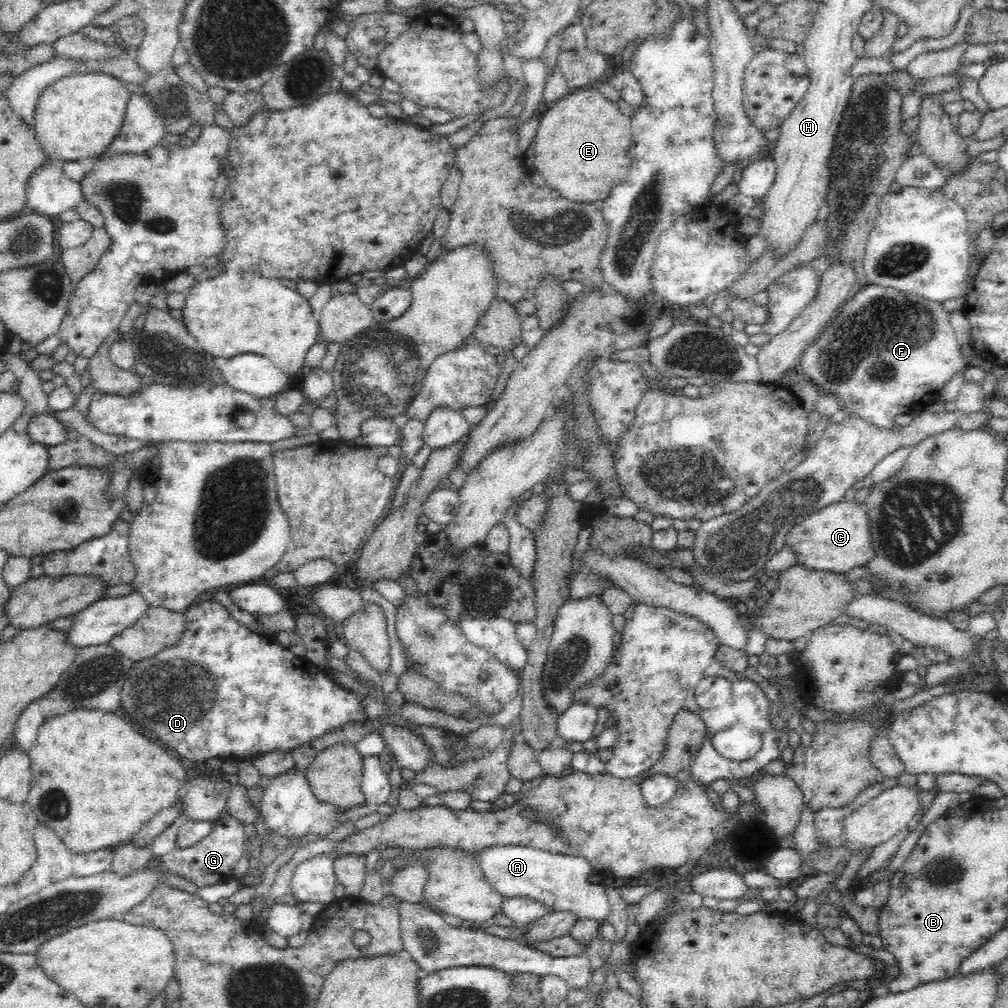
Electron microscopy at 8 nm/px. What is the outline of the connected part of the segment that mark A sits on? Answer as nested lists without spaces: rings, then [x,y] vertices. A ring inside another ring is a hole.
[[[492,846],[482,852],[477,852],[476,857],[480,861],[482,873],[486,881],[505,898],[532,898],[540,902],[547,909],[555,912],[570,911],[578,915],[578,919],[589,919],[596,922],[597,925],[607,922],[611,914],[611,906],[607,901],[604,889],[598,884],[590,882],[593,873],[592,866],[584,857],[574,857],[562,854],[551,854],[544,850],[537,850],[528,846]]]

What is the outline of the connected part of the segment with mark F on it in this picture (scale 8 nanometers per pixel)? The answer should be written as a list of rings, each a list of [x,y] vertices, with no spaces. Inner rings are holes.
[[[866,284],[862,288],[855,290],[849,297],[841,304],[836,312],[834,320],[825,328],[823,333],[815,339],[815,341],[806,347],[804,353],[800,356],[800,364],[797,370],[802,370],[802,377],[808,378],[814,385],[818,386],[820,391],[832,393],[838,399],[844,402],[847,408],[848,415],[860,417],[864,421],[882,429],[893,429],[895,426],[895,418],[898,415],[912,414],[914,412],[921,412],[928,406],[937,401],[940,396],[940,391],[944,388],[953,375],[966,372],[971,366],[970,358],[965,358],[963,351],[965,349],[958,344],[956,332],[950,325],[949,312],[942,307],[942,303],[928,300],[927,298],[918,296],[914,293],[902,292],[887,286],[880,286],[875,284]]]

